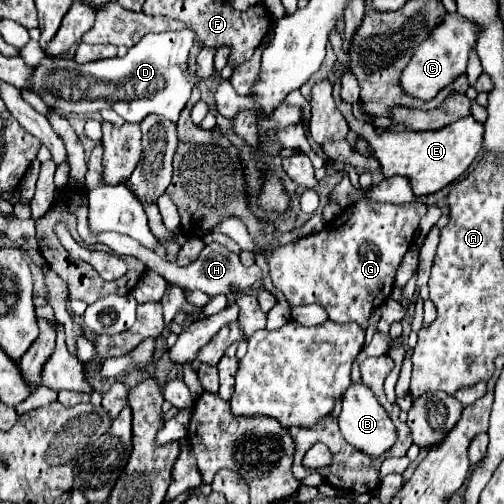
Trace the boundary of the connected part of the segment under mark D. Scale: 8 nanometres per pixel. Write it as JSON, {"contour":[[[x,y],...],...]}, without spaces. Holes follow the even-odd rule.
{"contour":[[[170,31],[170,33],[150,33],[140,43],[136,43],[124,57],[102,59],[86,65],[76,65],[60,57],[48,57],[38,41],[28,41],[20,49],[20,57],[34,67],[30,89],[42,97],[48,107],[64,113],[94,113],[102,109],[114,109],[126,121],[142,121],[146,115],[156,113],[172,123],[178,123],[180,111],[190,99],[194,87],[192,77],[186,71],[188,55],[194,43],[194,31]],[[52,87],[52,89],[44,89]]]}

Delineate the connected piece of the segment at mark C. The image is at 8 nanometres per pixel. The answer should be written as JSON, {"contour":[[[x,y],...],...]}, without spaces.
{"contour":[[[446,13],[440,27],[432,29],[432,35],[428,35],[428,39],[420,47],[416,47],[412,59],[400,73],[402,91],[406,95],[422,99],[422,101],[434,99],[444,87],[448,87],[460,75],[466,73],[468,55],[476,47],[478,33],[480,33],[480,27],[476,23],[472,23],[470,19],[464,19],[458,13]]]}

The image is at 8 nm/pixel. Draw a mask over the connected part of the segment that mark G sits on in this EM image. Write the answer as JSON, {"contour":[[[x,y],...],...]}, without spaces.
{"contour":[[[362,199],[360,203],[354,203],[352,209],[346,207],[340,213],[340,217],[330,221],[320,233],[314,233],[294,243],[288,243],[284,247],[278,247],[272,253],[266,253],[260,249],[260,253],[270,265],[270,277],[276,291],[282,293],[290,305],[318,303],[326,309],[332,321],[358,323],[358,327],[366,331],[372,307],[380,307],[392,293],[396,269],[402,257],[406,255],[406,251],[410,249],[410,243],[414,239],[414,233],[424,213],[426,213],[424,203],[392,205],[392,203],[372,203]]]}

